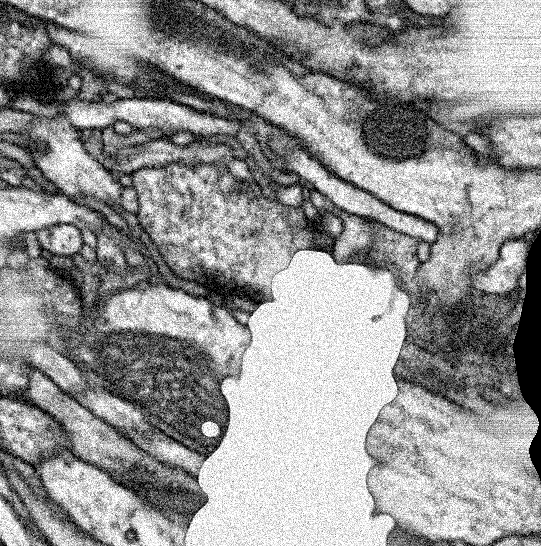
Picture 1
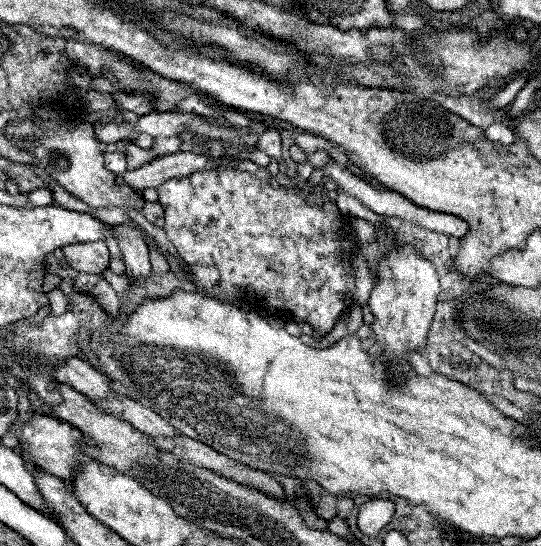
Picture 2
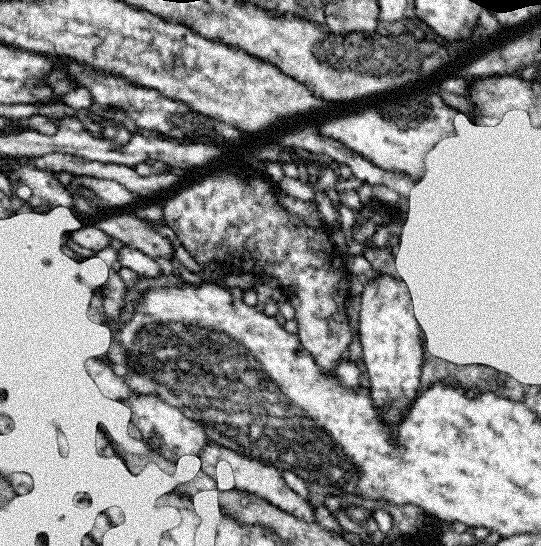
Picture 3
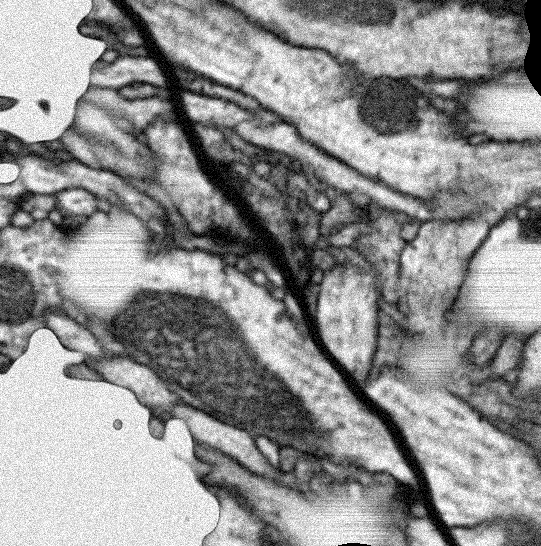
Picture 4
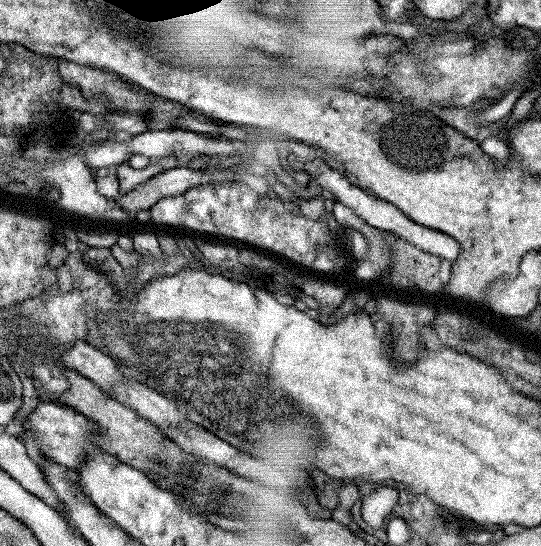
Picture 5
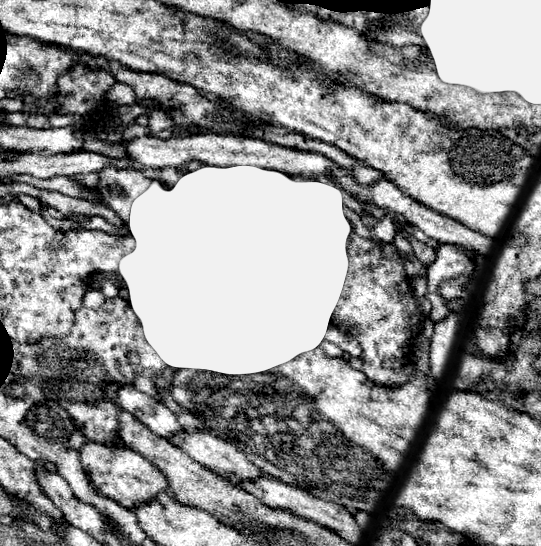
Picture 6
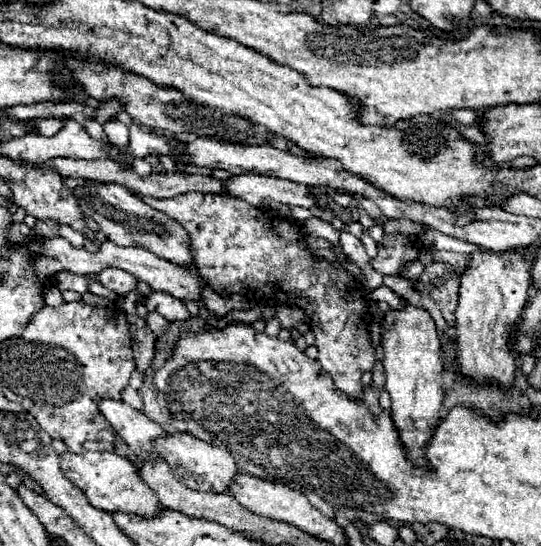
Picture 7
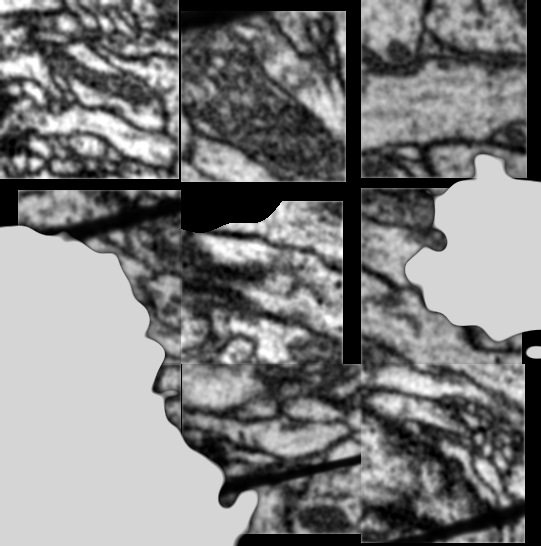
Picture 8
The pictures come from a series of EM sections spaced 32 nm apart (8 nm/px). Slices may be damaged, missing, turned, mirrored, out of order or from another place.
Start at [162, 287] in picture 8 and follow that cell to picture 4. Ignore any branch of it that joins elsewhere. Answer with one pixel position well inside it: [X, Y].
[141, 387]

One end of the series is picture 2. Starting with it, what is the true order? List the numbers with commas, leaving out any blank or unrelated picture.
2, 5, 1, 6, 4, 3, 7, 8

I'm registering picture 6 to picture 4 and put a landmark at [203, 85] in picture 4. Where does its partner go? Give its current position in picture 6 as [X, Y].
[297, 140]

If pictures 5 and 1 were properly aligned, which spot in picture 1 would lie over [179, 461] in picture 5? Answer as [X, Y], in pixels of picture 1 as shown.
[135, 457]

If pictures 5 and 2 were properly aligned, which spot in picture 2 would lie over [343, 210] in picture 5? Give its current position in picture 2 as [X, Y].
[346, 200]

